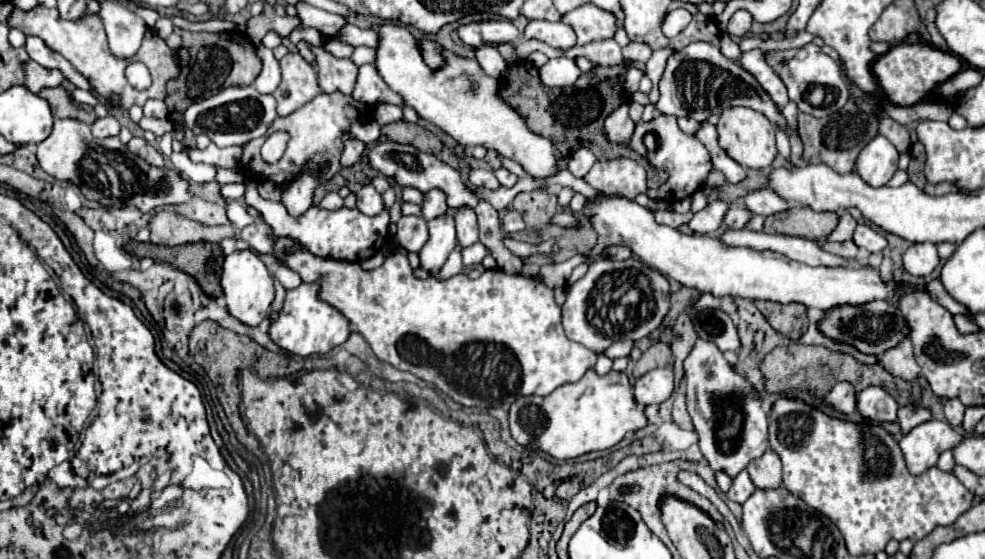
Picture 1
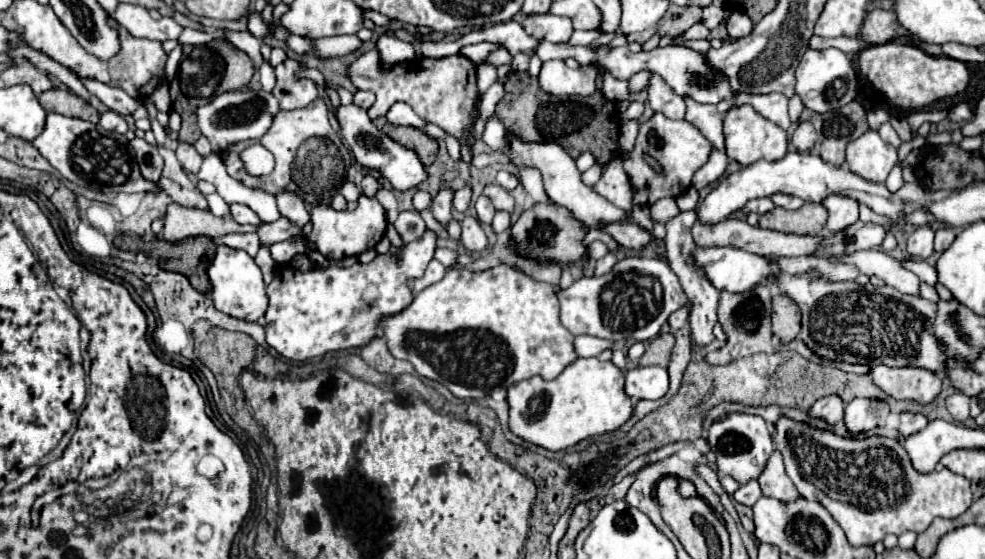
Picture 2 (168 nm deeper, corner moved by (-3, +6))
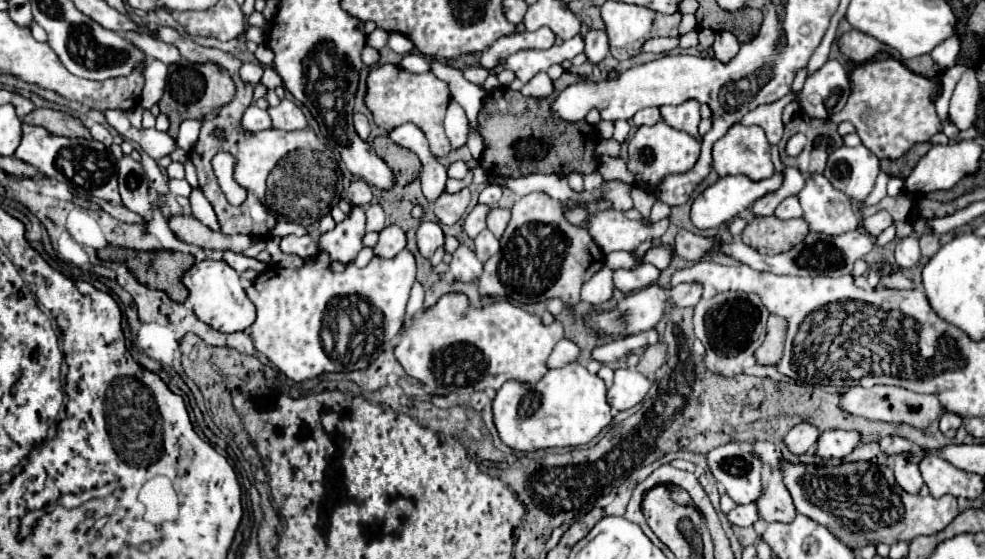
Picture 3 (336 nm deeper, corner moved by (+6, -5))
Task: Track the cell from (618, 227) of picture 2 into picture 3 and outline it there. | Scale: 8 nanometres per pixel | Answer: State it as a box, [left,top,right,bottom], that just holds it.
[644,247,672,269]

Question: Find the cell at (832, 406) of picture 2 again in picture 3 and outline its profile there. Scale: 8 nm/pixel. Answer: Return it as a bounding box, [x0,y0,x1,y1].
[784,423,820,455]

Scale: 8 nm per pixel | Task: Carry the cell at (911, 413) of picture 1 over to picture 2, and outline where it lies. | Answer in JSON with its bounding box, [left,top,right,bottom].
[899,412,927,436]

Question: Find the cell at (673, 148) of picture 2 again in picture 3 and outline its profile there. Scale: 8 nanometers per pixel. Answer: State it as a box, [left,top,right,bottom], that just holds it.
[628,121,700,191]

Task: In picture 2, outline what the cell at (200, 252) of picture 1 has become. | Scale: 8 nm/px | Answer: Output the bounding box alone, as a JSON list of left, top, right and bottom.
[147,236,215,294]

